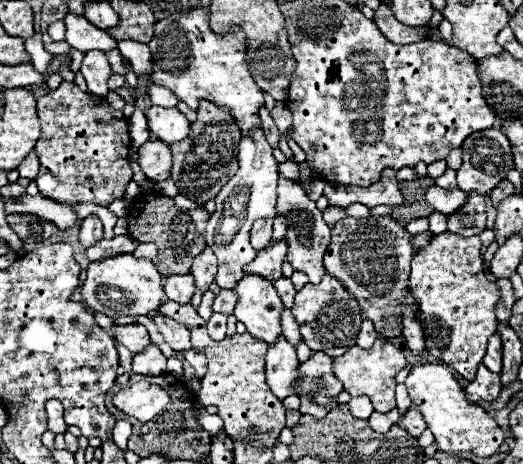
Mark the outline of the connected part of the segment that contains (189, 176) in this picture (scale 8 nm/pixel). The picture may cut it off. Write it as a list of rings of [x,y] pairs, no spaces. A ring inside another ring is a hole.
[[[203,100],[197,110],[197,122],[191,124],[187,140],[171,144],[173,152],[171,178],[175,180],[179,192],[197,204],[205,204],[207,200],[215,198],[219,190],[237,172],[239,142],[241,142],[241,132],[233,116],[229,116],[229,112],[225,112],[223,108],[217,108]]]

